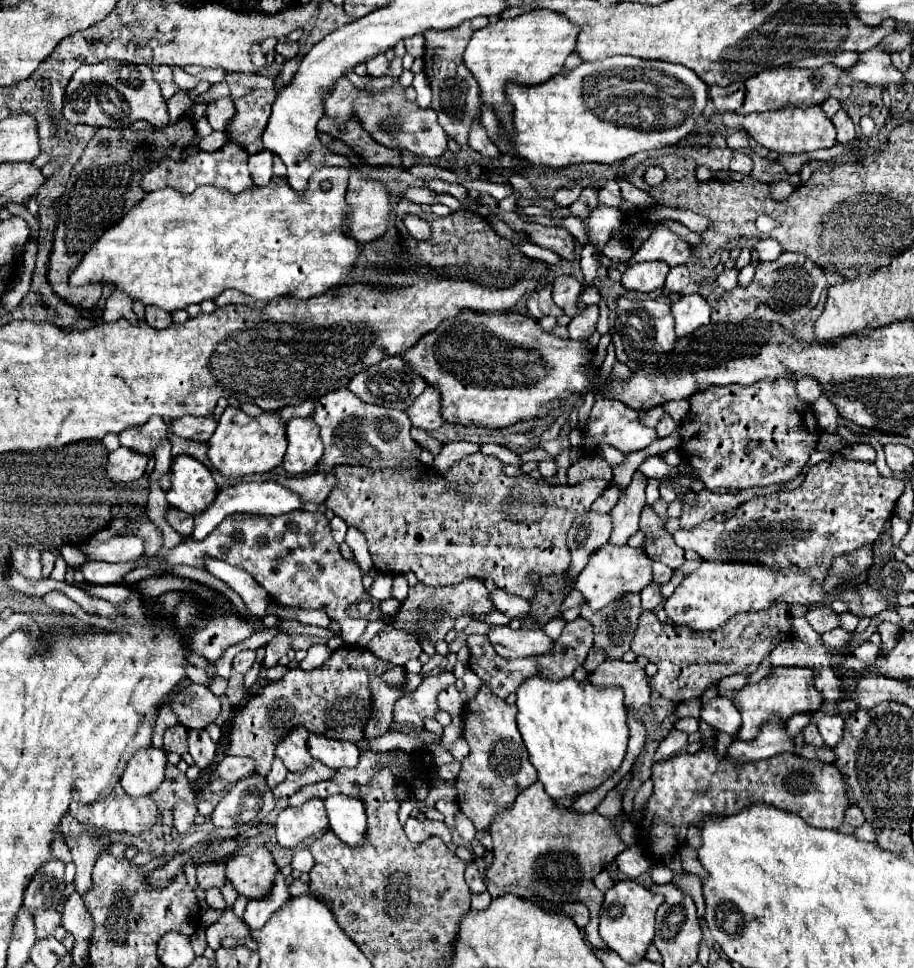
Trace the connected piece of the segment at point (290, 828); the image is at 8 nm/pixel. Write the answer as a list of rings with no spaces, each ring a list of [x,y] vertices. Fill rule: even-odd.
[[[312,798],[304,802],[304,806],[288,806],[276,818],[276,838],[284,848],[294,848],[302,844],[306,838],[316,836],[318,832],[330,828],[324,802],[320,798]]]

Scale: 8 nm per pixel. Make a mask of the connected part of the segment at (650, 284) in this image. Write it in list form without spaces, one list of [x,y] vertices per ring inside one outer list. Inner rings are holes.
[[[630,262],[622,272],[622,284],[634,292],[652,292],[664,286],[668,270],[666,262]]]

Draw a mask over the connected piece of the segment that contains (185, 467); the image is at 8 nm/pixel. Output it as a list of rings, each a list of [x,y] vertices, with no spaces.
[[[178,454],[172,462],[172,486],[166,492],[170,506],[180,508],[188,514],[204,510],[208,502],[214,500],[218,486],[212,472],[194,456]]]

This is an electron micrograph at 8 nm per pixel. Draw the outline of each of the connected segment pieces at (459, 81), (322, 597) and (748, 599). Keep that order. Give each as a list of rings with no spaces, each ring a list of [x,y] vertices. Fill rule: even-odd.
[[[478,16],[462,22],[452,30],[428,30],[428,34],[424,34],[426,38],[424,74],[428,76],[432,88],[432,108],[436,110],[438,122],[446,130],[446,134],[462,146],[468,142],[470,122],[480,116],[480,88],[472,72],[468,72],[468,68],[464,66],[462,56],[472,34],[484,26],[488,26],[488,18]]]
[[[292,510],[280,516],[252,516],[252,514],[232,514],[226,518],[206,540],[194,542],[184,540],[174,548],[162,548],[156,556],[142,556],[134,562],[124,564],[106,564],[106,562],[84,562],[82,566],[72,568],[72,572],[82,572],[85,582],[92,584],[122,584],[124,576],[140,564],[154,566],[178,566],[188,564],[194,568],[204,568],[204,556],[214,556],[226,560],[232,566],[244,568],[250,572],[260,586],[274,598],[274,602],[284,606],[302,606],[302,608],[324,608],[334,622],[348,618],[346,608],[356,604],[362,594],[362,574],[354,560],[346,560],[340,554],[338,544],[334,544],[330,524],[320,512]]]
[[[702,562],[696,572],[688,574],[682,584],[674,590],[670,598],[664,600],[664,610],[672,618],[674,624],[690,626],[694,630],[716,630],[730,616],[738,612],[762,610],[772,602],[788,602],[788,604],[804,604],[814,606],[828,600],[828,592],[824,590],[824,582],[816,582],[808,578],[804,572],[798,572],[794,566],[788,570],[770,568],[764,564],[748,564],[748,562]]]

